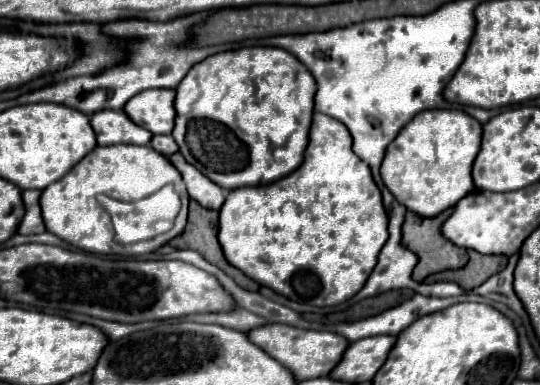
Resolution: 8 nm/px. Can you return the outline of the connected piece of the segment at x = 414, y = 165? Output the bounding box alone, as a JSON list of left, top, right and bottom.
[380,109,482,217]

